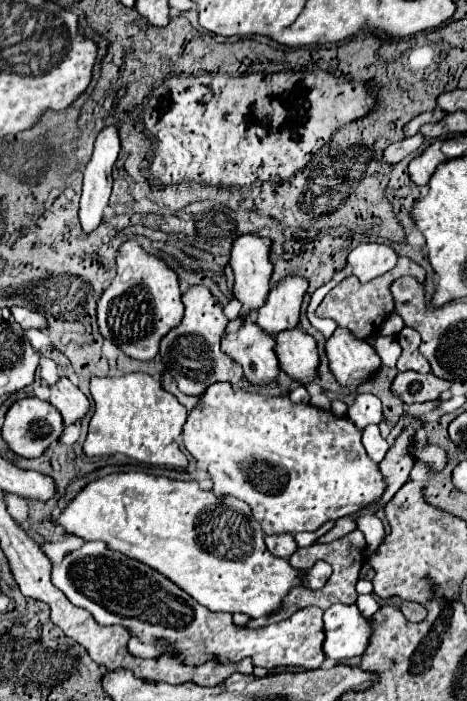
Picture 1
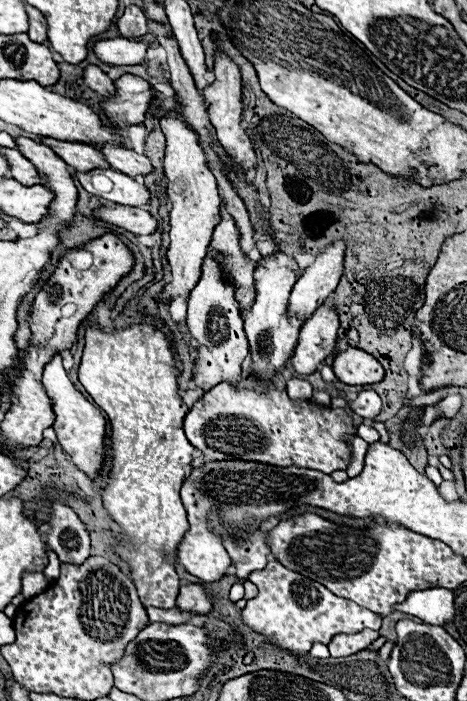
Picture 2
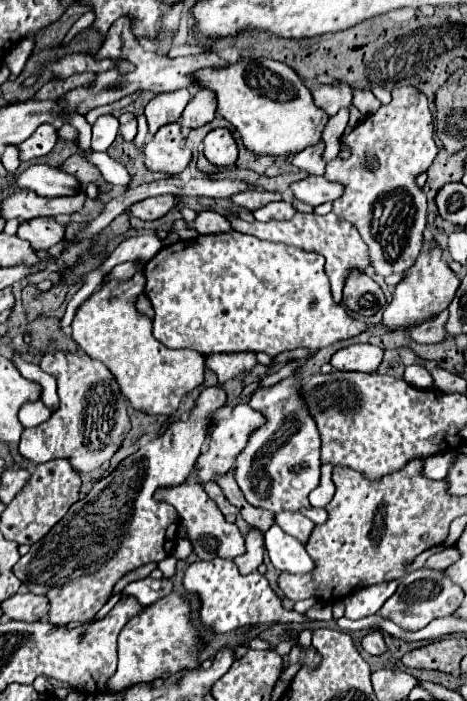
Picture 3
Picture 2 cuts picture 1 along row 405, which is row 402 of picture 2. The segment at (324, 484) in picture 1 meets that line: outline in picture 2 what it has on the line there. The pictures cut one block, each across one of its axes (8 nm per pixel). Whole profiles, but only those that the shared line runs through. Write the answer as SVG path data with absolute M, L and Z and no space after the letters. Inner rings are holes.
M222 382L192 406L192 410L184 418L184 432L190 444L202 450L210 460L258 460L278 466L298 464L302 468L314 468L332 474L334 470L346 470L350 462L350 448L342 442L342 438L354 434L356 428L352 424L352 418L346 416L344 408L322 408L312 402L294 402L286 396L286 392L270 388L240 390Z

